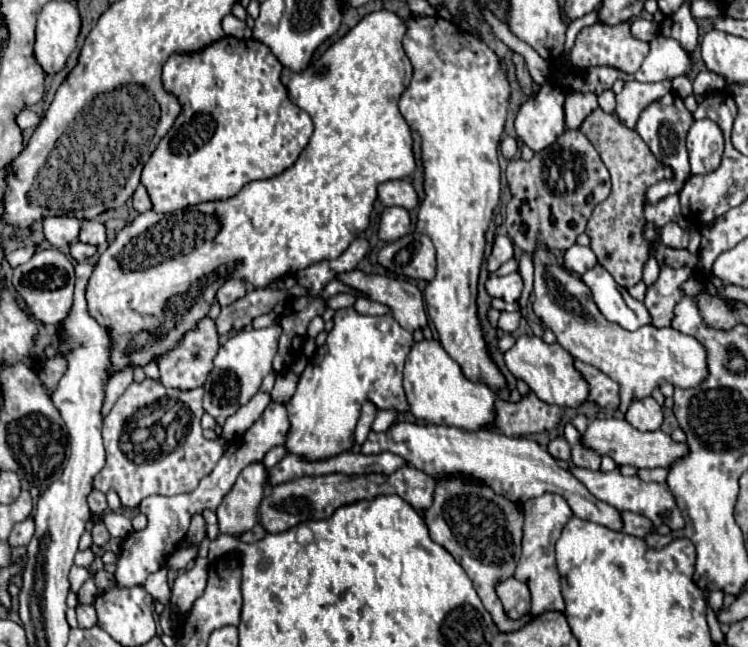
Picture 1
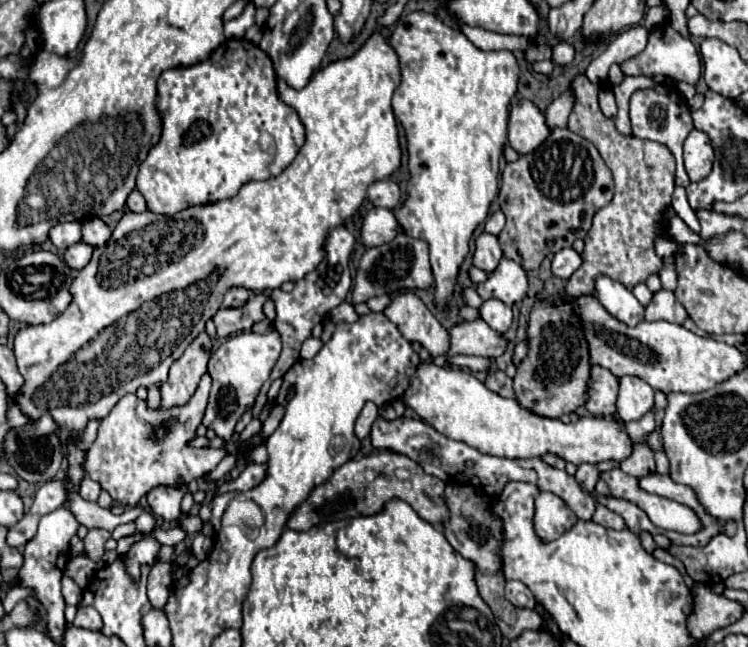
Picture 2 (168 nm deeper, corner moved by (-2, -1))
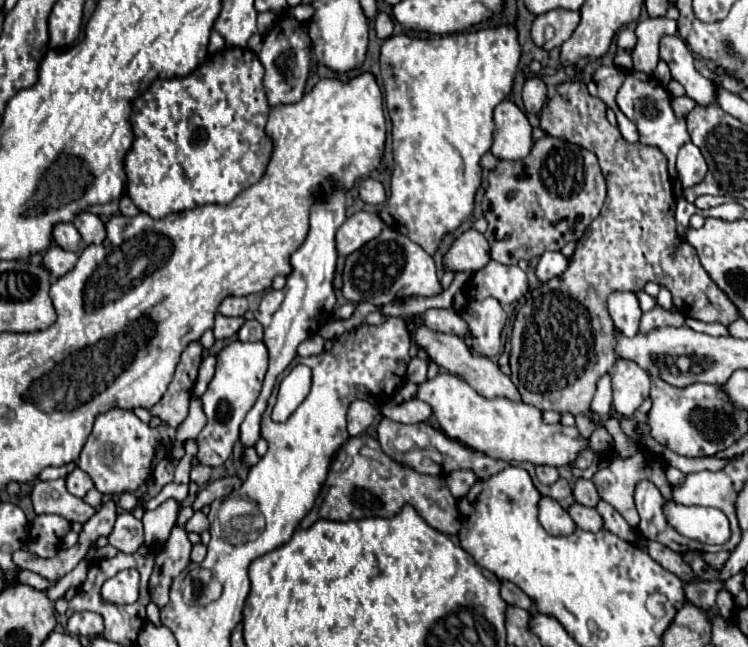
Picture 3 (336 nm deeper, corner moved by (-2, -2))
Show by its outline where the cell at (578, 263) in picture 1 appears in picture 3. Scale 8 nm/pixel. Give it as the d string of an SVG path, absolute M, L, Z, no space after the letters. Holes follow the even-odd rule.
M545 252L537 264L537 278L547 282L559 274L563 274L569 266L569 260L561 252Z

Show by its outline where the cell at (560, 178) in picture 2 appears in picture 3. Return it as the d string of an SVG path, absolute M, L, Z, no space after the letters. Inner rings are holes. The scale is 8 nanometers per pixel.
M551 136L539 138L527 158L517 160L517 162L513 162L513 160L501 160L499 166L489 172L489 188L487 188L487 192L485 192L485 196L481 200L481 208L483 208L483 214L485 214L487 222L489 222L487 232L485 232L485 238L489 240L489 246L491 246L491 258L495 262L499 262L499 264L519 264L521 260L529 262L529 260L541 256L547 250L561 250L567 242L579 240L585 234L587 226L591 226L591 222L599 216L599 212L601 212L601 208L605 204L605 198L607 198L607 182L605 182L603 172L599 170L599 160L595 158L593 152L589 152L589 150L585 150L581 146L575 146L575 144L567 142L565 138L551 138Z

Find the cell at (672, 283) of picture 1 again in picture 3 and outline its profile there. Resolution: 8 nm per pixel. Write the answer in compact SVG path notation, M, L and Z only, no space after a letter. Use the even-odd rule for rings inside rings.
M657 304L653 310L649 310L649 312L645 312L641 316L639 330L641 332L649 332L649 330L659 328L659 326L683 326L683 324L685 324L685 316L681 312L677 312L677 310L663 310Z

